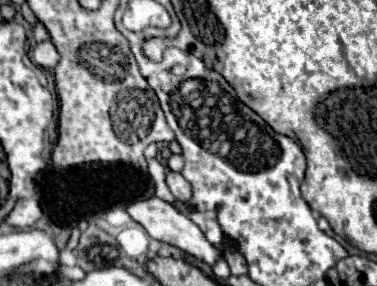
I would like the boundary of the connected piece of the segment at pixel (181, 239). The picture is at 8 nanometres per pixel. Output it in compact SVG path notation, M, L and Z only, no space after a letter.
M153 196L153 198L149 198L149 200L135 200L135 202L131 202L125 210L127 210L127 214L129 214L135 222L139 222L139 224L147 230L147 234L149 234L151 238L155 238L155 240L173 244L173 246L177 246L179 250L183 250L183 252L187 252L187 254L191 254L191 256L195 256L195 258L207 262L207 264L213 264L213 262L221 256L221 252L219 252L217 248L213 248L213 246L205 240L205 236L203 236L203 232L199 230L197 224L193 224L187 216L183 216L179 210L175 210L169 202L165 202L165 200L161 200L161 198L155 198L155 196Z

